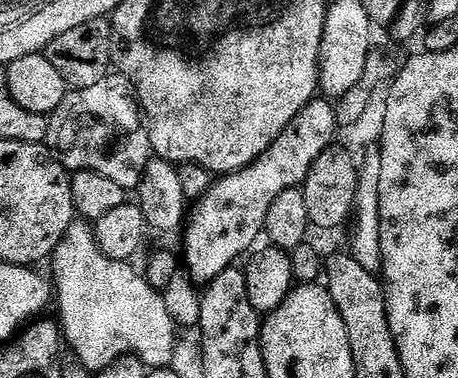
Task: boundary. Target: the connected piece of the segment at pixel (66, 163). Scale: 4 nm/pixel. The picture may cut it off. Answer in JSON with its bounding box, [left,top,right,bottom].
[46,74,152,194]

